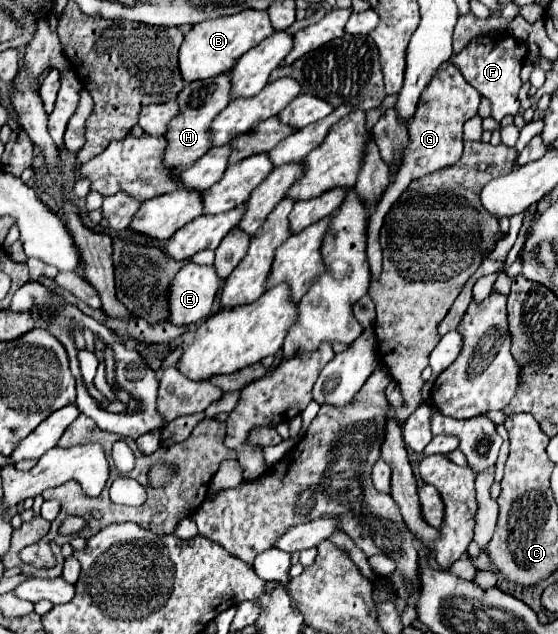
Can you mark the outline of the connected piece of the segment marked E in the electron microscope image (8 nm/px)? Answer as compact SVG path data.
M185 263L179 269L179 273L169 281L169 317L167 317L167 321L177 327L183 327L183 325L199 323L205 317L209 317L219 285L221 285L221 281L213 273L213 267Z

